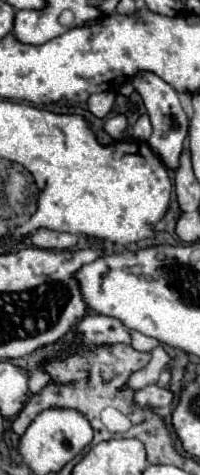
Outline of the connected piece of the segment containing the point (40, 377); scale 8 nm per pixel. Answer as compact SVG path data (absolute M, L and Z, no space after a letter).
M35 370L35 372L31 372L31 378L29 378L29 390L31 390L31 394L37 394L37 392L41 392L51 382L53 380L51 380L51 376L47 372Z

